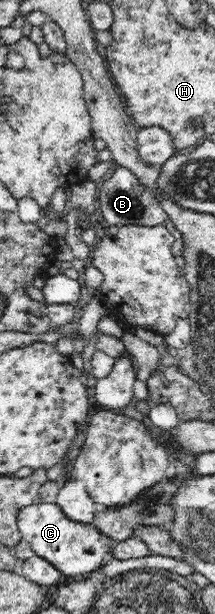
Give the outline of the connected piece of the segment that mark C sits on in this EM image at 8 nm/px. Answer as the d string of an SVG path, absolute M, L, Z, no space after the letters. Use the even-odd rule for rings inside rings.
M38 503L24 507L17 521L21 537L28 542L36 556L50 562L64 577L78 579L102 570L106 555L112 555L116 541L98 530L93 522L82 523L70 519L56 503Z

